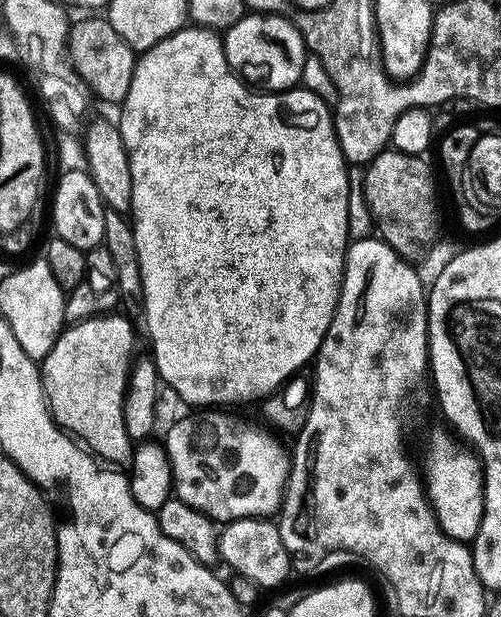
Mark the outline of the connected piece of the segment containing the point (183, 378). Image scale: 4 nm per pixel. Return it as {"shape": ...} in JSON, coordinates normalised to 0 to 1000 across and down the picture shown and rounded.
{"shape":[[[371,41],[351,50],[341,60],[317,66],[297,83],[279,84],[273,110],[261,131],[261,144],[253,144],[250,165],[240,169],[242,196],[238,194],[240,224],[250,235],[251,251],[257,256],[261,277],[261,355],[269,378],[269,410],[277,410],[277,442],[281,444],[281,485],[289,491],[289,530],[297,535],[297,549],[305,554],[301,580],[313,593],[319,619],[329,621],[369,653],[395,653],[409,660],[415,653],[497,653],[503,647],[521,647],[527,640],[543,642],[571,618],[587,613],[593,601],[609,587],[623,583],[641,562],[645,546],[669,514],[673,489],[681,480],[681,452],[689,447],[689,410],[697,405],[701,382],[693,365],[693,332],[697,331],[697,284],[693,266],[681,237],[673,227],[673,216],[665,203],[667,182],[659,169],[645,165],[635,154],[611,147],[595,138],[575,147],[523,151],[513,144],[499,144],[475,123],[457,113],[457,100],[449,91],[449,71],[443,58],[431,50],[411,50],[407,44]]]}

